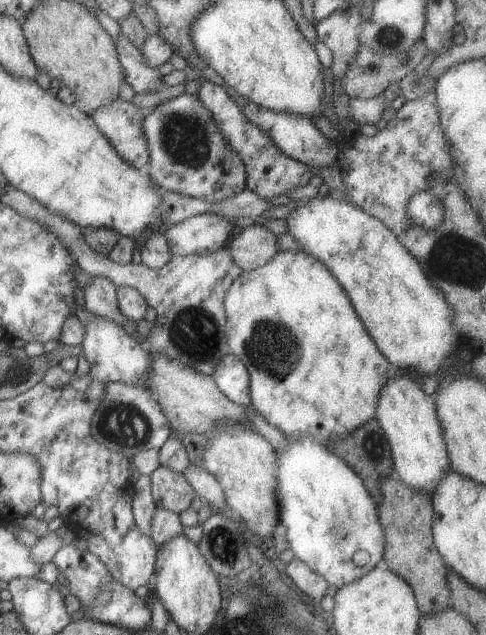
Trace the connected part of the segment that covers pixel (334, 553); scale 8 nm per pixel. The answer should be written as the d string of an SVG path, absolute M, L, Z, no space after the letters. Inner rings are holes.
M299 435L298 437L286 437L288 446L277 454L277 470L276 470L276 488L275 495L277 498L277 507L279 512L279 522L285 528L285 537L289 542L290 550L296 558L299 558L312 572L318 573L324 580L336 588L351 583L376 565L382 564L383 550L385 545L385 534L382 525L379 523L379 508L375 500L368 494L364 488L360 477L338 456L332 452L328 452L321 444L318 444L311 437Z

